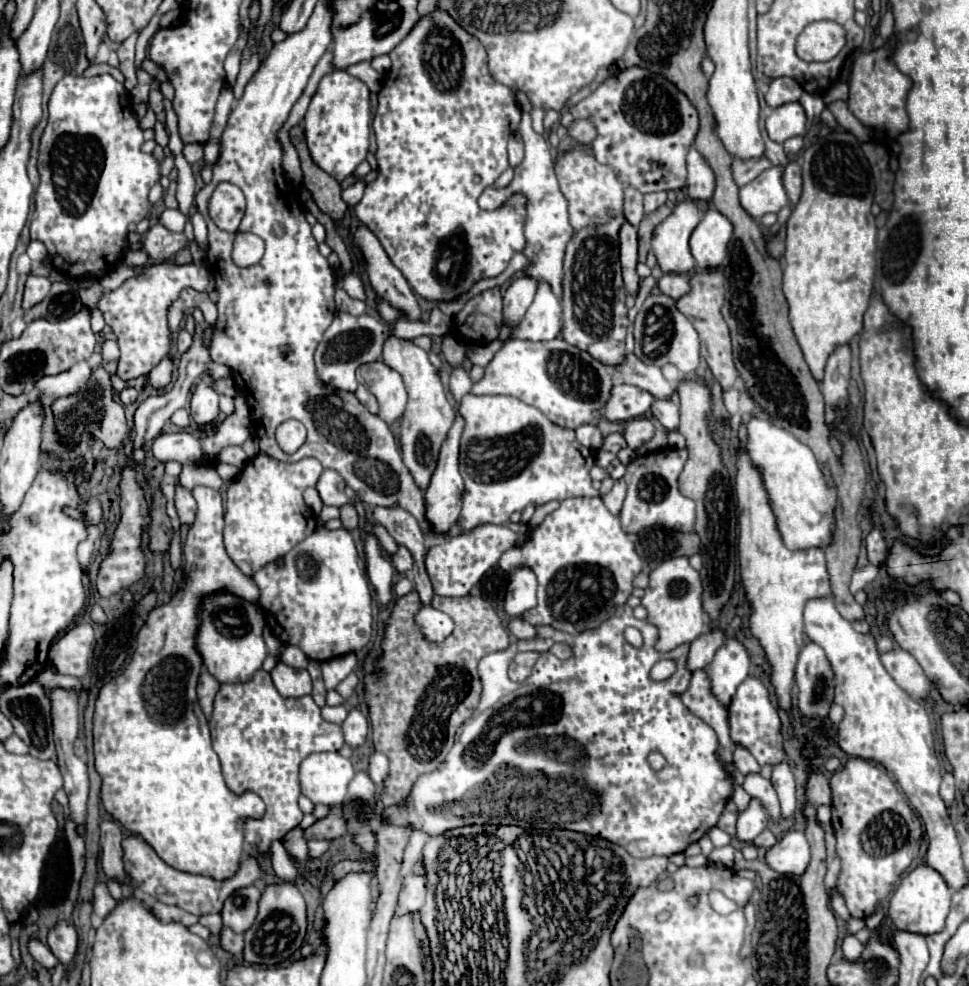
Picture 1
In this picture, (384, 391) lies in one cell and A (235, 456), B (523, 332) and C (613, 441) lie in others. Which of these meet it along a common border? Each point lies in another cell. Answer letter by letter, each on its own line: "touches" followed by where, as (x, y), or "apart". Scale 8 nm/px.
A: apart
B: apart
C: apart

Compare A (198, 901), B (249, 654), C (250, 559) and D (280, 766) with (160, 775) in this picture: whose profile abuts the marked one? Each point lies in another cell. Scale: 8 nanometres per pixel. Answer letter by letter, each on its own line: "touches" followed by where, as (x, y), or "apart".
A: touches (183, 870)
B: touches (198, 617)
C: touches (223, 541)
D: touches (237, 794)

